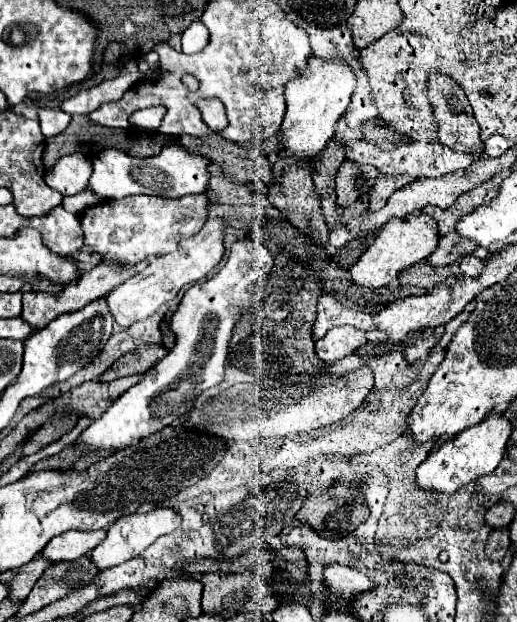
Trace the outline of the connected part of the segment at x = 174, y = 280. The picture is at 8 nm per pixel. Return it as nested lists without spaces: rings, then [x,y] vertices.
[[[220,219],[206,221],[204,227],[200,229],[200,233],[190,239],[184,239],[174,253],[152,259],[150,265],[142,273],[136,273],[134,277],[124,281],[120,287],[116,287],[106,297],[106,305],[108,305],[108,311],[112,313],[114,321],[120,327],[130,327],[132,323],[150,317],[162,305],[172,301],[184,285],[204,279],[220,263],[220,259],[224,255],[222,235],[224,235],[224,223]]]

